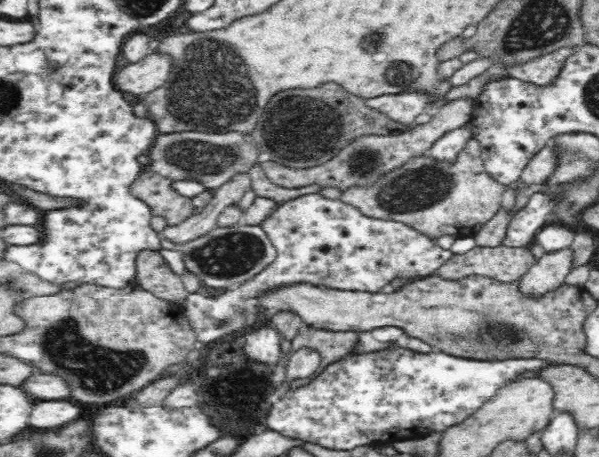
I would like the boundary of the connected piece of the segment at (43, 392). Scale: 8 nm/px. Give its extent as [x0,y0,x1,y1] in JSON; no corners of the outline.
[20,374,72,400]

